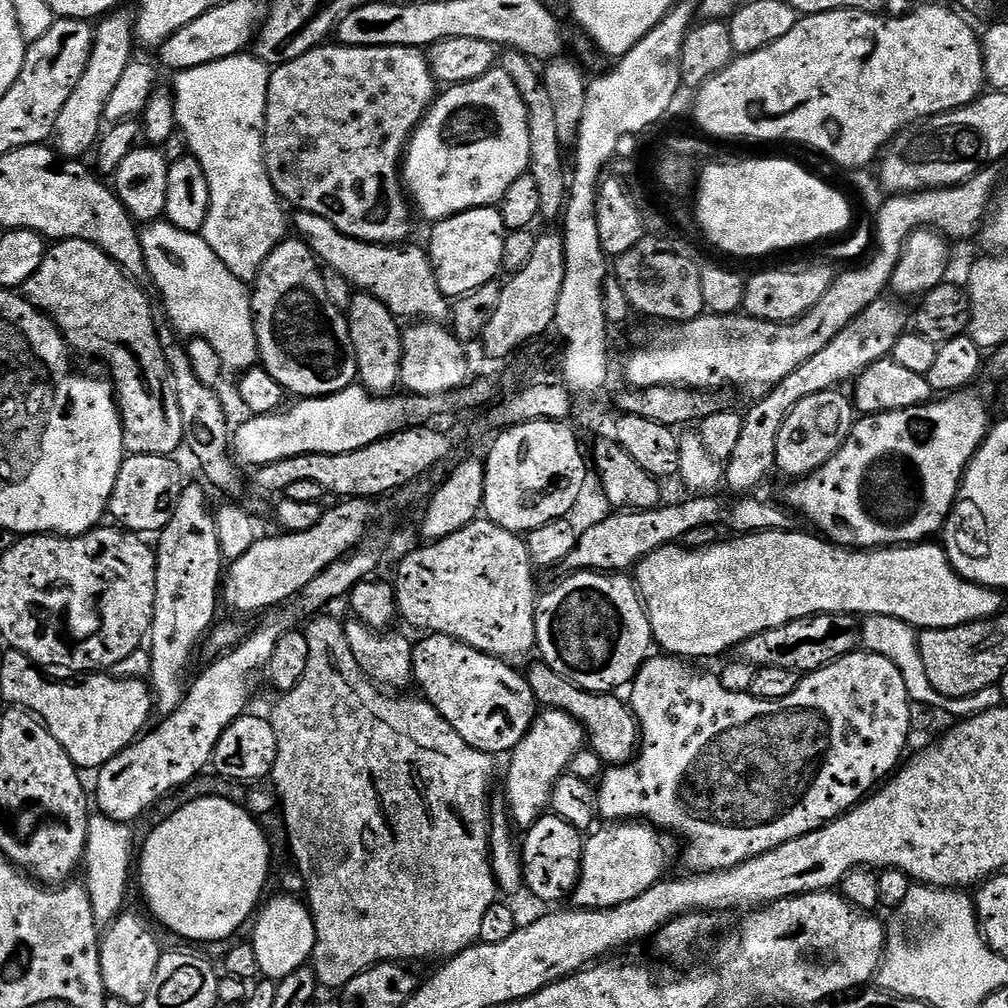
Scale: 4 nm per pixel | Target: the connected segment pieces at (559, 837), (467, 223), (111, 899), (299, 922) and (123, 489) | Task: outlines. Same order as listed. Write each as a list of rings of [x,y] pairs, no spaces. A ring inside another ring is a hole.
[[[545,814],[534,822],[534,826],[523,833],[522,855],[523,887],[533,892],[540,900],[556,906],[559,900],[567,901],[576,883],[580,881],[580,863],[584,857],[585,837],[570,822],[561,816]]]
[[[499,207],[475,208],[460,212],[448,220],[439,221],[435,225],[432,237],[426,243],[428,259],[432,262],[432,269],[436,275],[438,286],[442,294],[449,298],[461,298],[473,295],[480,287],[486,286],[490,281],[501,275],[503,266],[503,246],[506,237],[506,229],[502,222],[502,214]]]
[[[91,815],[88,819],[87,850],[83,865],[86,870],[84,885],[90,894],[92,912],[97,925],[106,926],[121,915],[125,907],[126,890],[130,876],[132,834],[128,824],[118,823],[106,816]]]
[[[276,894],[276,897],[266,904],[259,909],[255,917],[256,929],[250,936],[250,942],[254,946],[254,954],[258,954],[260,976],[279,982],[311,961],[316,945],[316,927],[312,921],[312,913],[303,899]]]
[[[130,454],[125,457],[108,503],[109,515],[119,527],[146,536],[148,532],[158,534],[169,524],[186,487],[182,468],[175,460],[175,457],[162,455]]]

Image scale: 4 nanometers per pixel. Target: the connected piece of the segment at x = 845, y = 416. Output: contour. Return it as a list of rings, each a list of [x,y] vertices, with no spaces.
[[[833,390],[814,394],[798,402],[798,406],[794,406],[794,410],[786,418],[778,434],[776,468],[792,476],[788,478],[803,478],[818,471],[846,442],[854,423],[854,404],[842,393],[843,391]]]

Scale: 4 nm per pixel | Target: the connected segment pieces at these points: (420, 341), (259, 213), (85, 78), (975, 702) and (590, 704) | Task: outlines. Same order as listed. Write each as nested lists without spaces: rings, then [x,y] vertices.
[[[412,322],[403,329],[400,383],[405,393],[413,396],[443,396],[469,383],[465,345],[455,332],[444,327],[440,322]]]
[[[241,54],[210,62],[206,66],[194,66],[175,73],[176,127],[184,133],[188,151],[206,174],[210,186],[210,210],[202,233],[210,250],[222,258],[222,262],[245,282],[255,281],[256,274],[278,245],[286,239],[290,224],[284,221],[285,205],[274,190],[264,165],[264,119],[268,105],[269,65],[257,60],[255,55]]]
[[[124,10],[113,11],[95,25],[94,31],[96,37],[90,62],[86,62],[86,74],[82,74],[78,86],[74,86],[74,94],[66,98],[66,106],[62,106],[62,114],[56,119],[54,148],[64,158],[84,158],[88,151],[89,155],[97,147],[102,135],[100,124],[105,123],[106,102],[110,94],[114,94],[114,86],[118,86],[126,66],[134,60],[134,20],[131,15],[127,16]]]
[[[889,616],[863,617],[860,624],[860,642],[863,651],[873,652],[882,658],[890,658],[890,662],[894,662],[894,666],[898,666],[898,670],[906,682],[909,701],[926,702],[926,706],[934,706],[936,711],[945,717],[967,718],[977,716],[1001,703],[1000,690],[996,686],[982,690],[977,696],[964,696],[961,700],[951,700],[949,696],[938,694],[938,690],[934,690],[934,686],[930,686],[930,677],[926,674],[926,666],[922,666],[920,638],[917,629],[898,618],[890,618]]]
[[[536,662],[532,669],[527,670],[526,677],[536,695],[537,705],[573,716],[583,726],[587,739],[590,741],[591,751],[598,753],[605,765],[626,764],[637,755],[640,725],[636,723],[629,705],[619,700],[619,695],[588,692],[574,682],[562,678],[562,674],[558,674],[549,664],[543,662]]]

